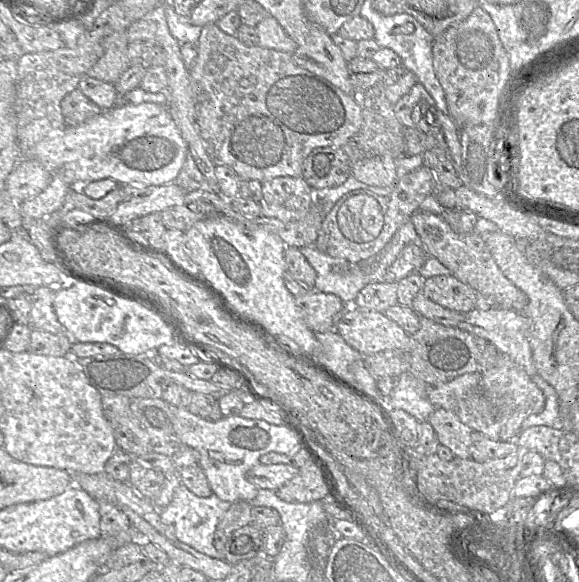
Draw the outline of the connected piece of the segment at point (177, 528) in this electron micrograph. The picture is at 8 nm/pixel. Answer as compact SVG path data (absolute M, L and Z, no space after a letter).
M180 484L175 489L171 502L159 510L159 513L162 522L172 528L179 541L211 558L224 560L225 553L219 553L214 547L214 534L219 521L230 506L231 503L221 500L215 494L201 498Z

